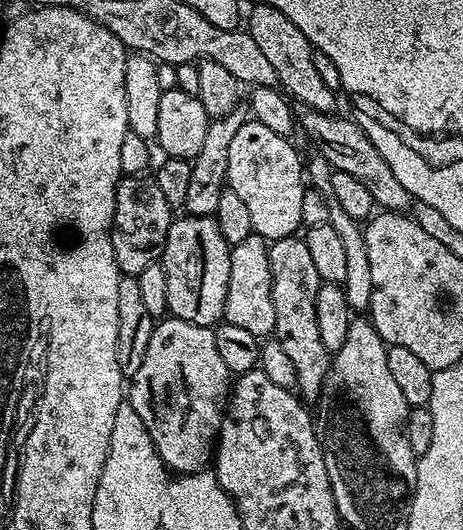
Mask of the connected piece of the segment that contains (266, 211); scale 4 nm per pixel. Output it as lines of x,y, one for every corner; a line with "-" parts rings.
248,120
229,143
227,185
237,192
249,211
253,231
268,243
290,238
300,233
301,196
305,189
305,162
282,134
265,128
265,124

